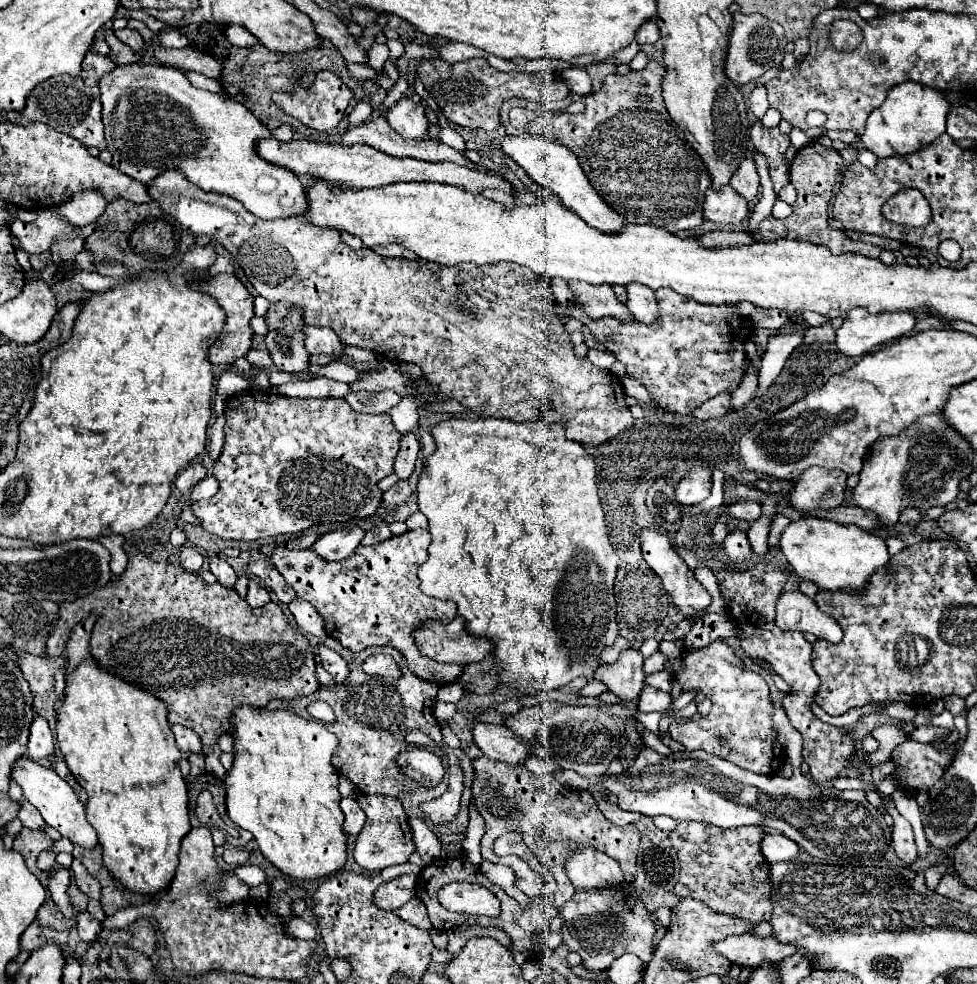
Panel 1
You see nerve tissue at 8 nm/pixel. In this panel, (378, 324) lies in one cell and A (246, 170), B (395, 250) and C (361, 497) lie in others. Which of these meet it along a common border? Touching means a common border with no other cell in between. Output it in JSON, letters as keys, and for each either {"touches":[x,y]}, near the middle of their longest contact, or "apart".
{"A":{"touches":[222,194]},"B":{"touches":[394,257]},"C":"apart"}

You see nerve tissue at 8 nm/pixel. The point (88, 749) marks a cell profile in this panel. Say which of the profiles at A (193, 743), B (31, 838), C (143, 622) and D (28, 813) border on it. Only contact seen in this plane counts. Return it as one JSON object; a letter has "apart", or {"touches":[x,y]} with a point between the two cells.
{"A":{"touches":[175,739]},"B":"apart","C":{"touches":[134,686]},"D":"apart"}

